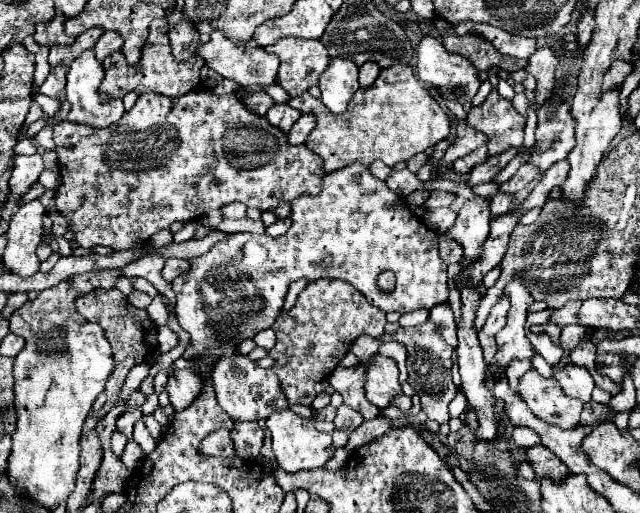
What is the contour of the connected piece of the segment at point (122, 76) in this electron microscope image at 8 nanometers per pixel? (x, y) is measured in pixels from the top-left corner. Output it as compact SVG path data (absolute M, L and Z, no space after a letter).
M160 18L150 24L150 34L142 48L142 58L134 68L126 64L126 58L122 58L122 52L114 52L110 58L102 62L102 66L104 66L104 78L100 84L100 92L108 94L110 98L124 98L128 92L136 92L136 94L154 92L168 98L178 98L200 84L200 68L204 66L204 60L200 56L194 56L186 62L174 60L170 42L168 42L168 24L164 18Z

